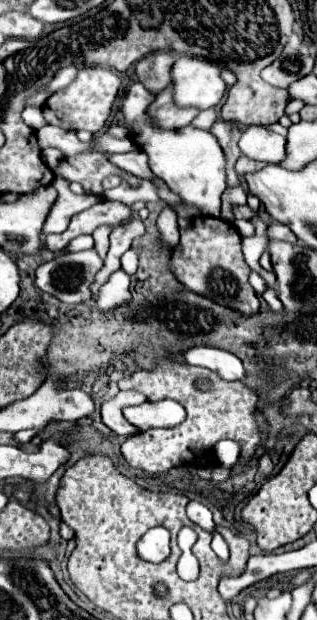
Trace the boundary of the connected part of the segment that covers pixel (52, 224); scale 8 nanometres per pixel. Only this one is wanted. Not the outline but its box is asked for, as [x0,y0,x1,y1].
[44,178,100,234]

